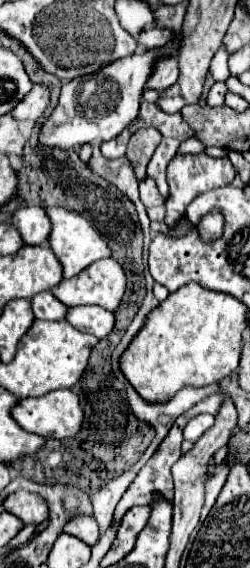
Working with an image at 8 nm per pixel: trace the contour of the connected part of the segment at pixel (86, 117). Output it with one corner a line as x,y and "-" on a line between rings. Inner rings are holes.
179,36
171,44
159,50
115,60
113,64
95,72
93,76
81,76
65,82
59,96
59,104
45,124
45,136
39,134
41,144
59,146
67,150
67,148
79,148
93,140
103,142
115,138
123,128
127,128
137,118
141,94
145,90
145,82
151,76
153,64
157,62
159,56
165,54
169,56
177,44
179,44

